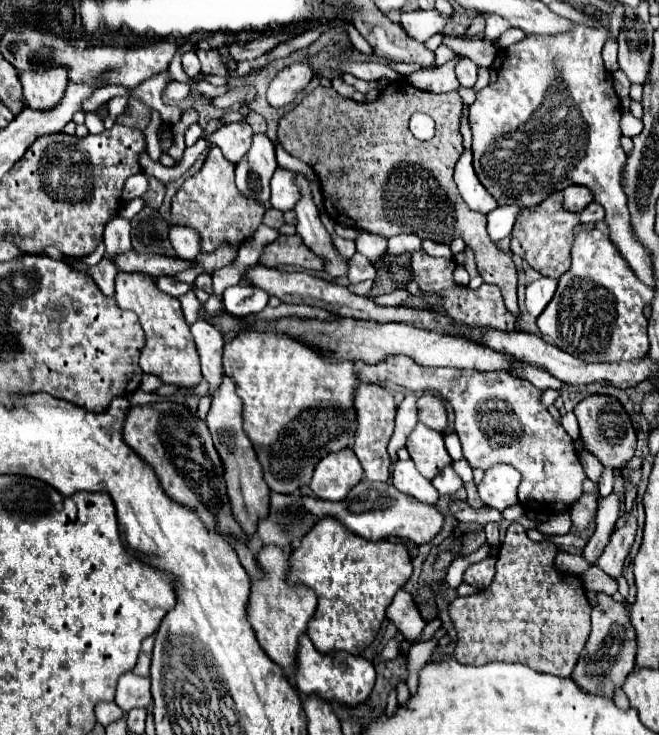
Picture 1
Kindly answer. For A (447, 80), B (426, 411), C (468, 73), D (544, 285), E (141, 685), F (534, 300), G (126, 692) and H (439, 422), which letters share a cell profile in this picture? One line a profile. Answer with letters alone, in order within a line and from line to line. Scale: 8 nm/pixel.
A
B H
C
D F
E G

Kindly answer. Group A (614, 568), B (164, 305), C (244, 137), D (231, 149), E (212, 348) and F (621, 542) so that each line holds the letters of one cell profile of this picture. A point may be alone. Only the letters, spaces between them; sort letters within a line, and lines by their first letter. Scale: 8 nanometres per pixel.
A F
B
C D
E

